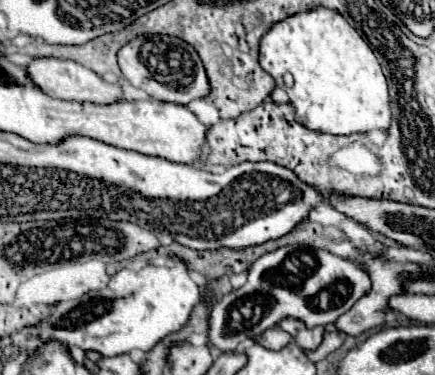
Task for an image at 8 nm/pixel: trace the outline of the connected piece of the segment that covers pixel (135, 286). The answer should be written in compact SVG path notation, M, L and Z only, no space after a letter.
M170 255L170 259L170 265L146 263L140 271L120 269L102 291L54 305L50 323L40 325L42 341L58 339L66 347L78 345L82 351L100 351L104 357L116 357L132 349L150 351L166 335L184 327L202 295L188 273L188 265L176 255Z

